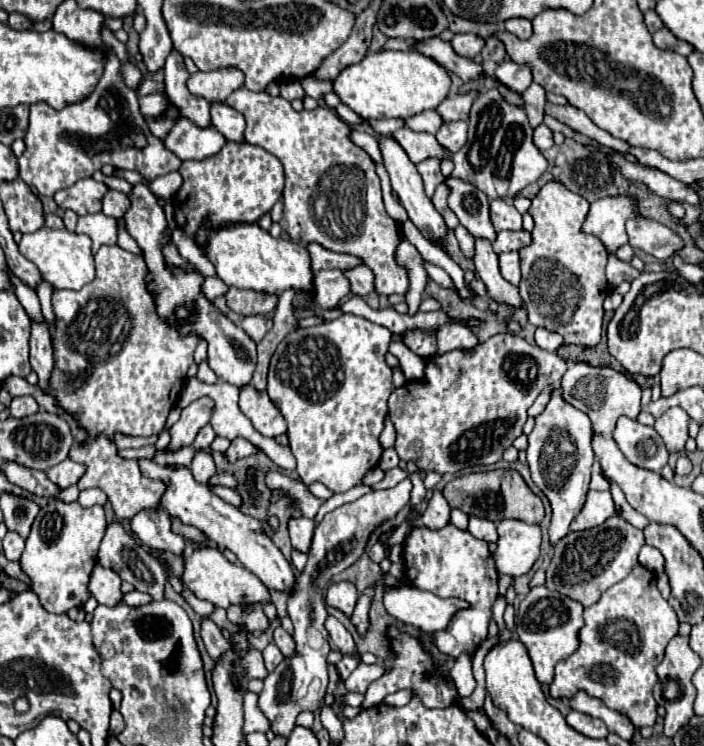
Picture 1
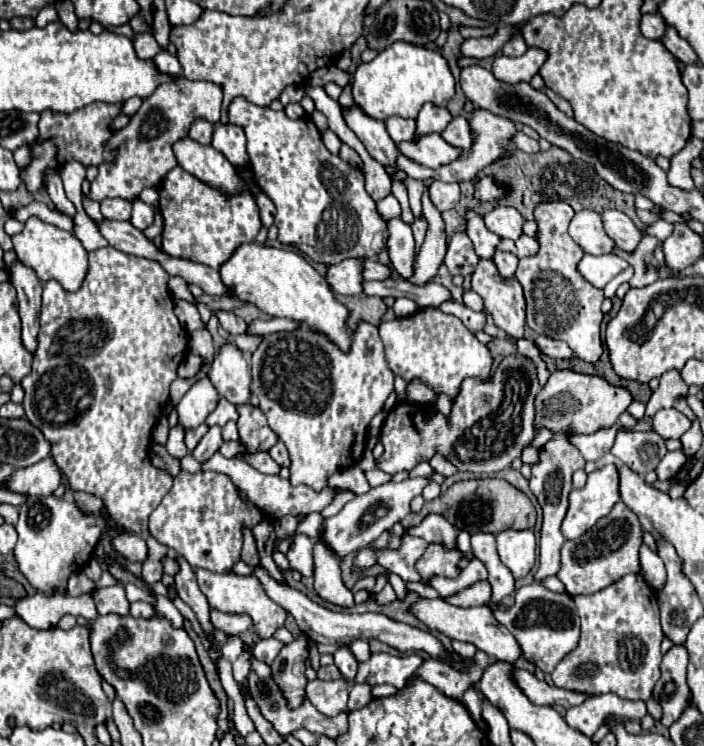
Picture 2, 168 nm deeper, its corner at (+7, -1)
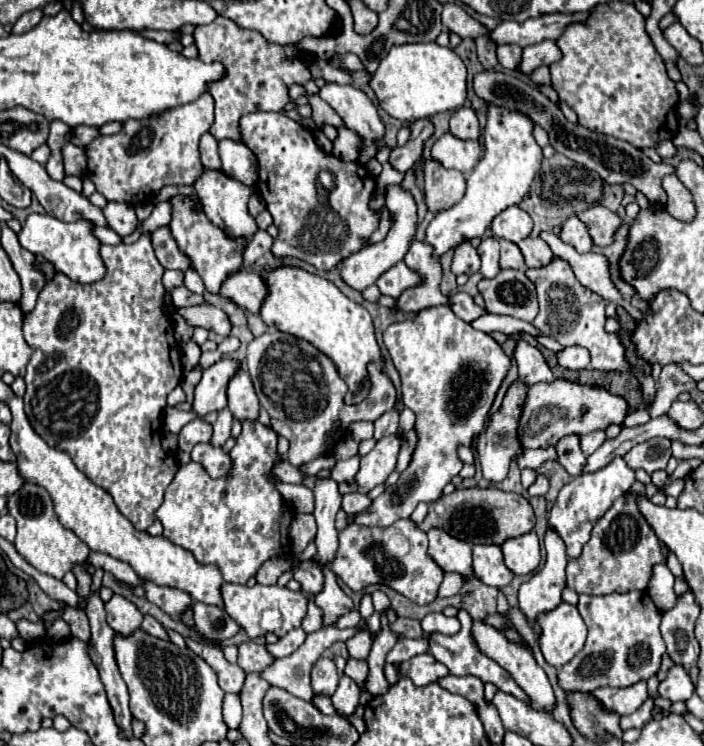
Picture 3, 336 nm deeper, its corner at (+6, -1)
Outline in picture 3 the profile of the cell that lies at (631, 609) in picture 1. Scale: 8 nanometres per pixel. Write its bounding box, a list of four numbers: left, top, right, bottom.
[557,591,665,693]

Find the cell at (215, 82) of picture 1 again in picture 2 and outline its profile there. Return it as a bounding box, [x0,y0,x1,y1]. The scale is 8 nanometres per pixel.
[90,77,222,201]

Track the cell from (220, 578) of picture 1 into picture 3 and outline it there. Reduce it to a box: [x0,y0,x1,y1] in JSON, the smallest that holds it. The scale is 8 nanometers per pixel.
[221,583,307,639]

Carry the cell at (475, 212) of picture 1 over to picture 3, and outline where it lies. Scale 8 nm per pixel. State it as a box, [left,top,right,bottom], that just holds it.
[477,237,499,277]

